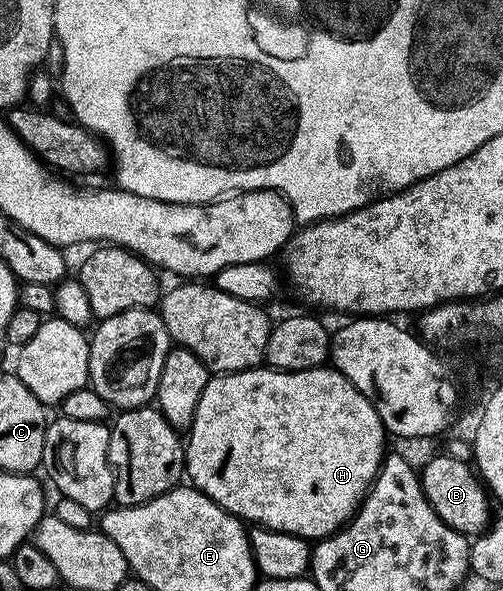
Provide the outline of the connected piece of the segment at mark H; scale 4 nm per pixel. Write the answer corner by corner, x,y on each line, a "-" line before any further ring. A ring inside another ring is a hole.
263,365
248,371
215,374
200,397
200,405
196,405
196,413
194,420
190,422
188,434
190,434
190,439
188,435
184,443
186,452
184,471
188,479
190,475
189,482
193,486
203,491
214,503
219,503
225,511
231,511
233,515
238,516
247,524
268,527
272,531
283,531
289,535
299,535
307,541
325,539
335,531
341,531
349,523
351,517
357,513
363,499
366,498
366,492
373,485
374,478
378,476
378,470
388,451
386,448
388,432
382,426
380,417
368,401
368,397
364,397
364,393
360,393
356,385
348,381
348,377
344,377
330,365
303,371
275,371

